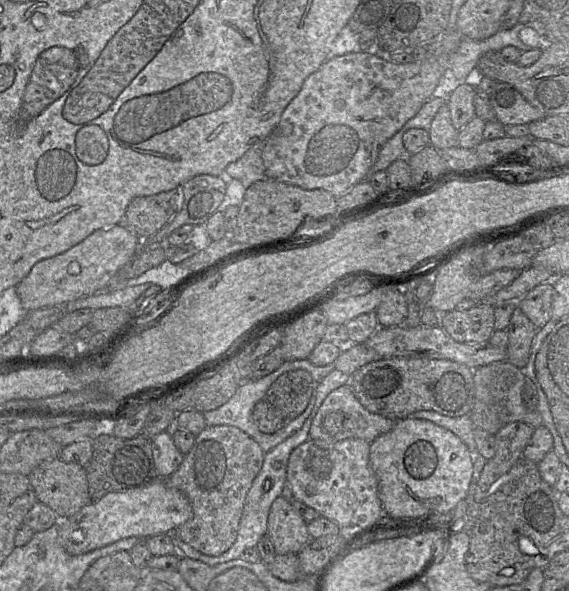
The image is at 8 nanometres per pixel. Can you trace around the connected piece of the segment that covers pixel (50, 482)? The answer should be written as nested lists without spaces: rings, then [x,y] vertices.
[[[60,458],[48,460],[28,476],[37,501],[65,518],[91,503],[85,467]]]

